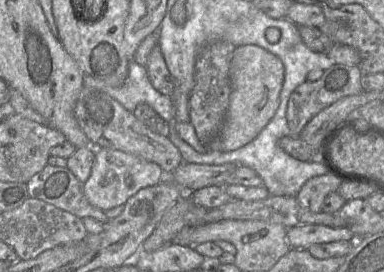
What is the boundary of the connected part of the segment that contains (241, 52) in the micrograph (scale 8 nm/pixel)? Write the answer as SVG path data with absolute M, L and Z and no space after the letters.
M257 45L237 47L233 52L229 78L231 93L225 120L218 136L207 146L207 150L235 151L250 143L274 117L280 103L284 82L282 61Z

